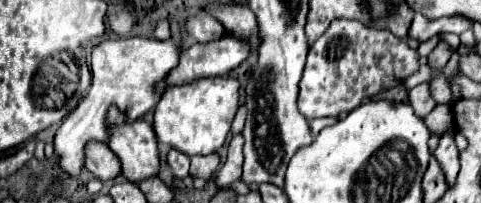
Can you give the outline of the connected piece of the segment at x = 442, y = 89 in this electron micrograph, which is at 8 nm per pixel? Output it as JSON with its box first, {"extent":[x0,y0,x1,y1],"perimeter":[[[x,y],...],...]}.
{"extent":[431,77,455,105],"perimeter":[[[435,77],[431,81],[431,95],[437,103],[443,103],[443,105],[453,105],[455,99],[453,99],[453,91],[451,91],[451,85],[445,77]]]}

